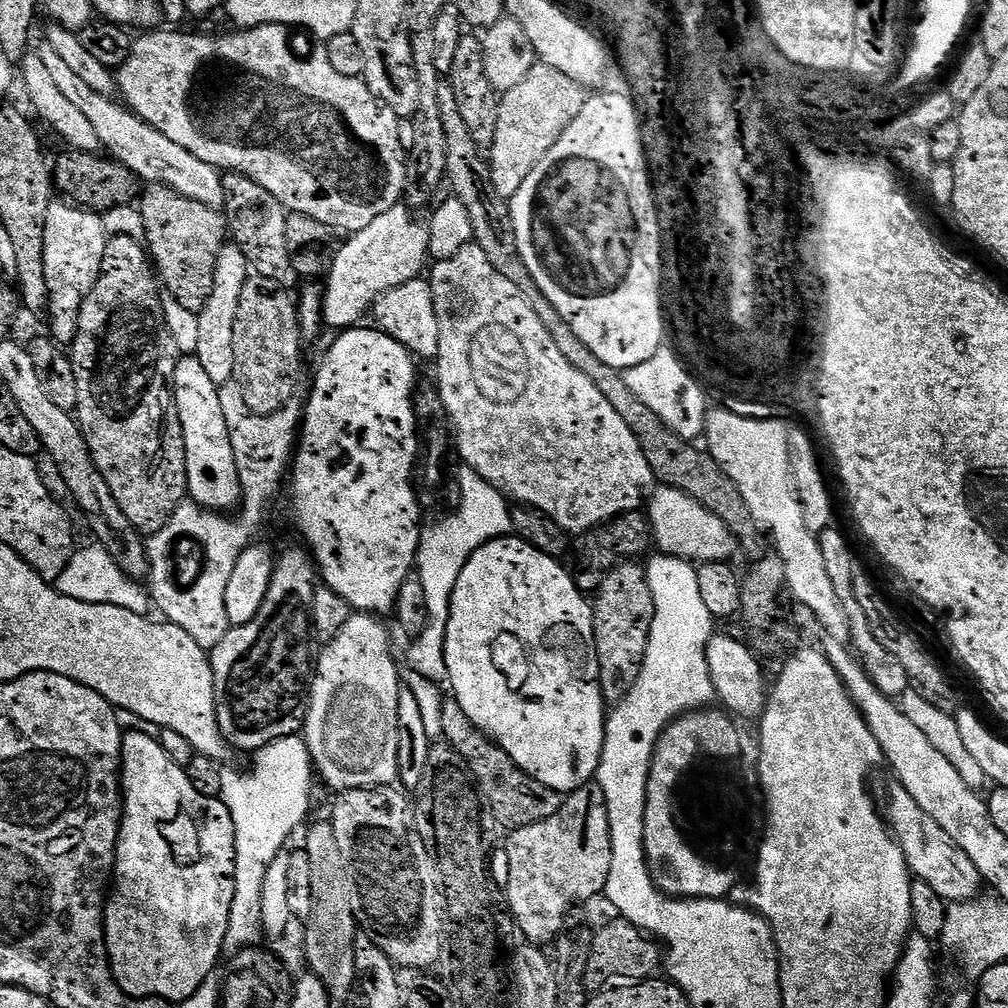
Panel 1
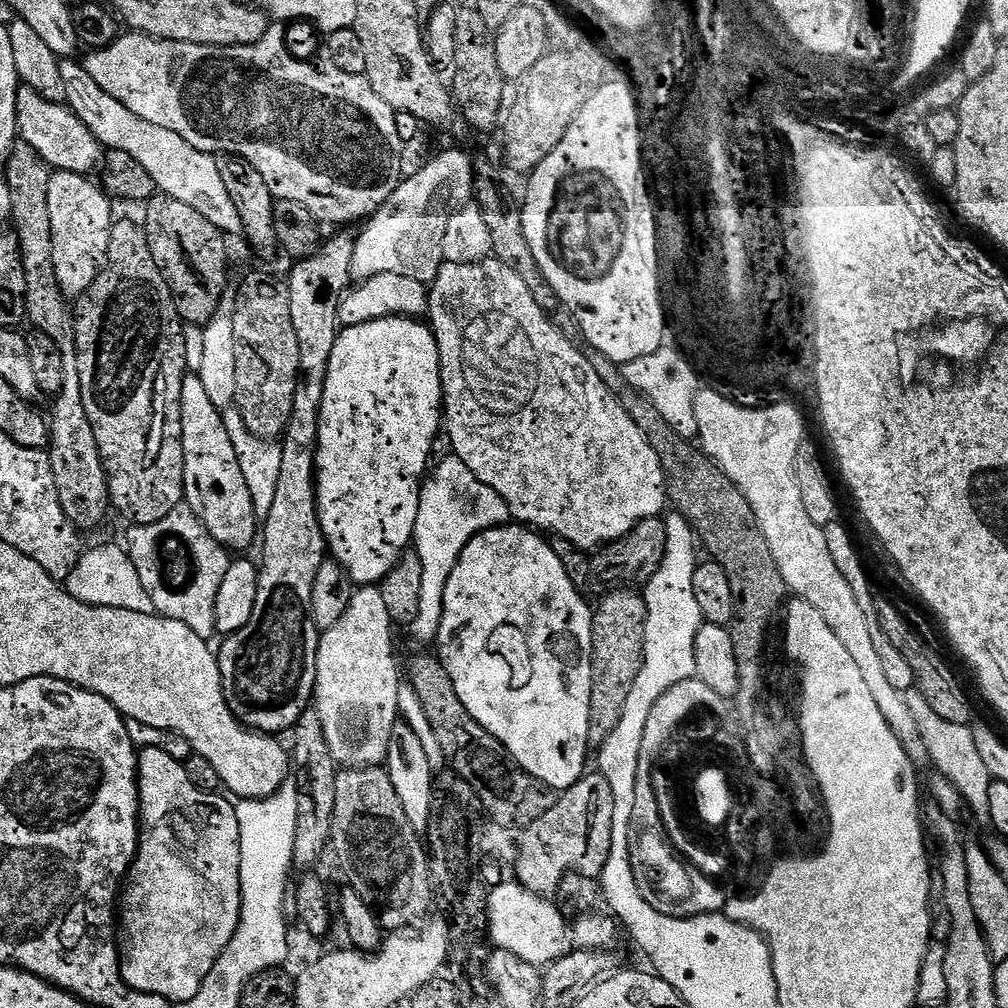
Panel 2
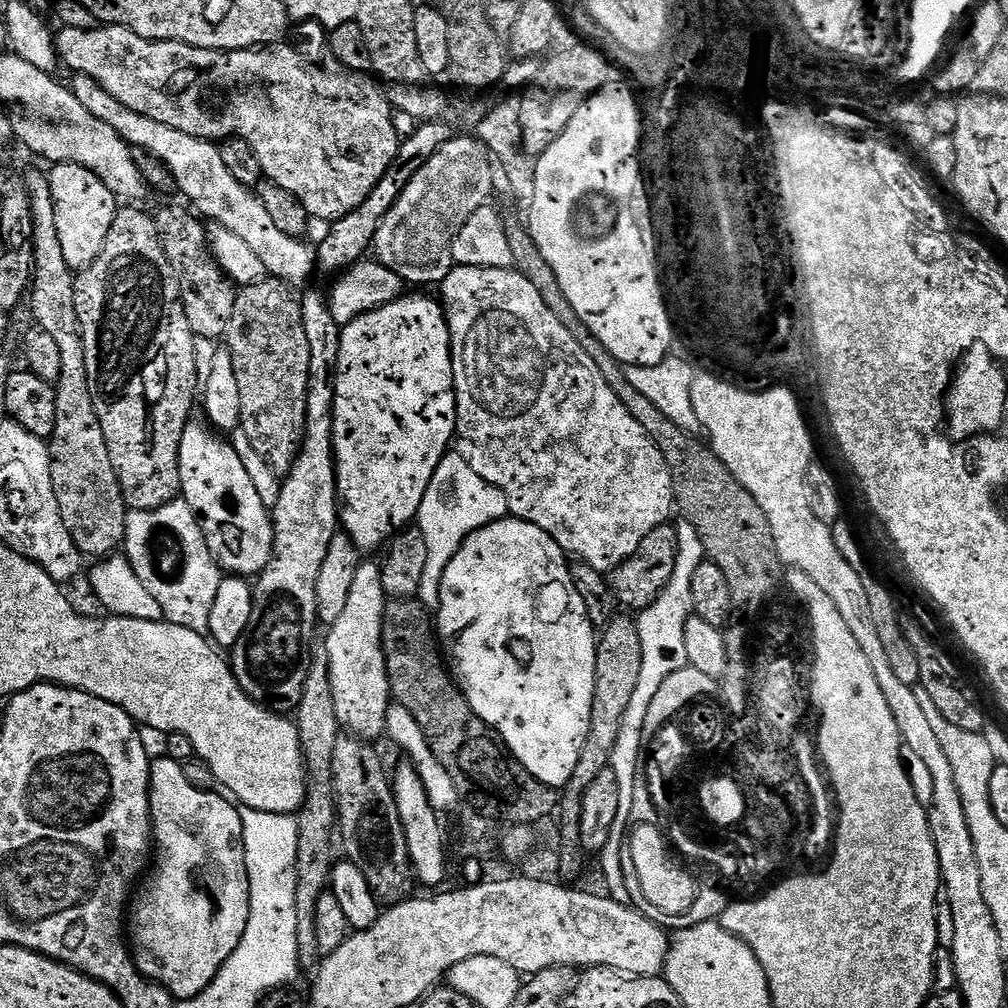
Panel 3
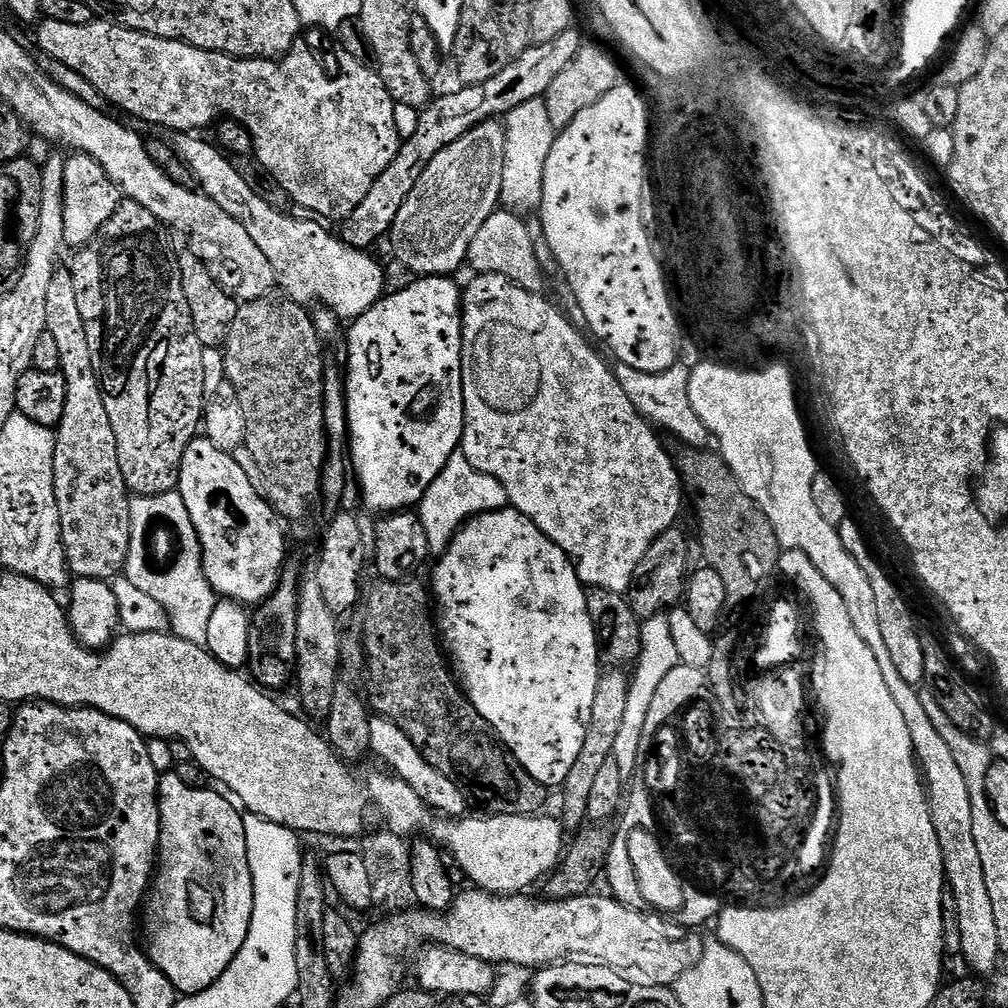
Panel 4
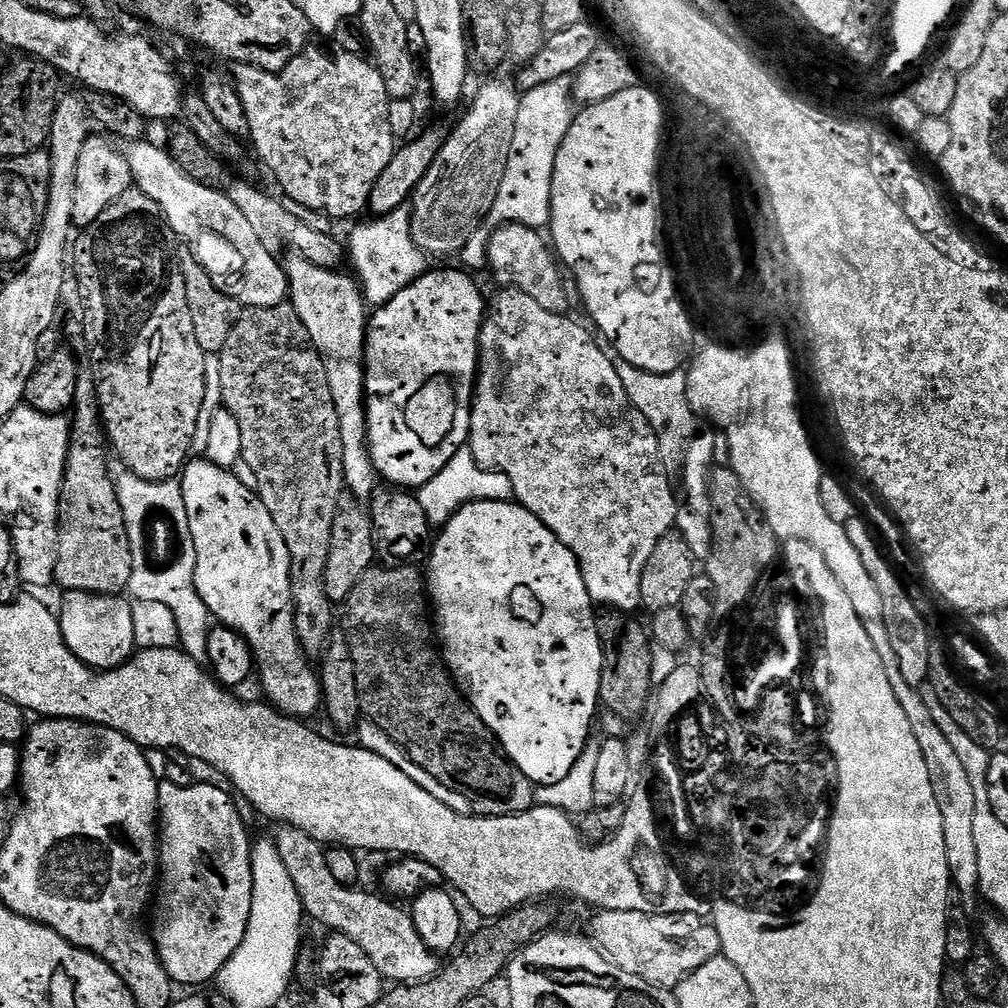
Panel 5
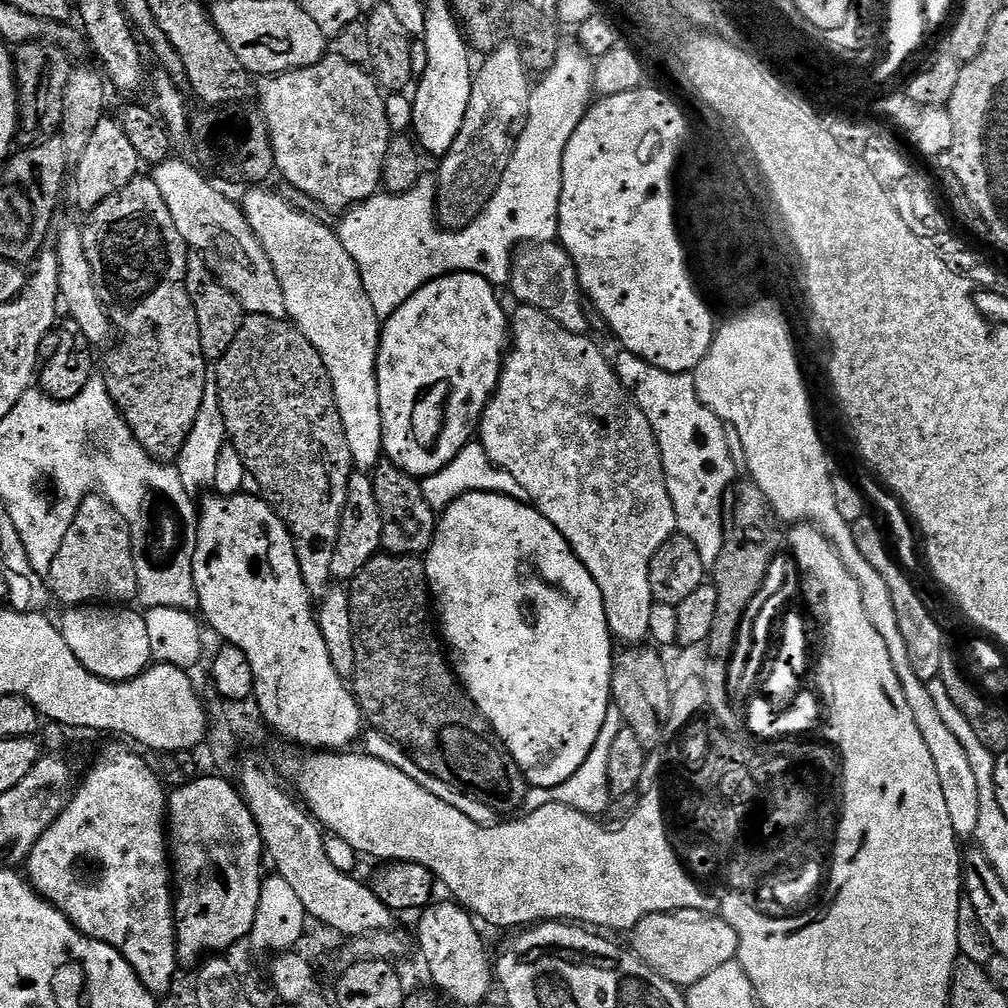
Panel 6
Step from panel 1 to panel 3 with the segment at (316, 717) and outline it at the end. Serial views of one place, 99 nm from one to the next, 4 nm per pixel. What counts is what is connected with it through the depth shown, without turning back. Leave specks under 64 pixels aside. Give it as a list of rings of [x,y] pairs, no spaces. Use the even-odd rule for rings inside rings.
[[[361,562],[358,566],[358,574],[354,574],[354,586],[350,586],[350,598],[346,601],[342,615],[338,618],[338,622],[334,622],[327,629],[328,645],[326,645],[326,651],[328,669],[330,670],[330,686],[334,688],[334,710],[338,714],[338,722],[351,735],[369,742],[376,742],[379,736],[385,735],[386,714],[388,713],[388,705],[392,700],[386,658],[384,657],[384,643],[382,642],[385,603],[386,597],[380,577],[379,563]]]

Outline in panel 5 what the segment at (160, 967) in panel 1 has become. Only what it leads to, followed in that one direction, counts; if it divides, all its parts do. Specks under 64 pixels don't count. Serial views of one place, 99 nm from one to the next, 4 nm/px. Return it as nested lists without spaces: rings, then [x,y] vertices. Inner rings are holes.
[[[167,782],[160,785],[160,811],[158,813],[158,891],[154,896],[154,916],[156,912],[156,924],[151,925],[152,940],[156,944],[156,952],[160,955],[166,974],[170,974],[173,985],[180,984],[208,984],[219,977],[220,971],[230,962],[234,950],[242,946],[242,938],[246,938],[246,926],[250,922],[250,910],[252,909],[252,846],[253,837],[248,837],[248,828],[240,821],[240,812],[232,805],[232,800],[220,788],[212,784],[195,782],[183,788]]]

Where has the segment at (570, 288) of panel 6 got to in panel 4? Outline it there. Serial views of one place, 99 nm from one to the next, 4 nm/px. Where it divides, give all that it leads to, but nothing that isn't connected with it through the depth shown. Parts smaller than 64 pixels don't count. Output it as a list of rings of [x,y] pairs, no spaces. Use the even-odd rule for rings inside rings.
[[[497,210],[490,214],[470,242],[467,267],[472,267],[471,271],[476,274],[489,272],[504,276],[527,292],[543,293],[544,268],[540,265],[540,256],[536,253],[535,242],[532,241],[532,232],[516,216],[519,215],[512,210]]]

